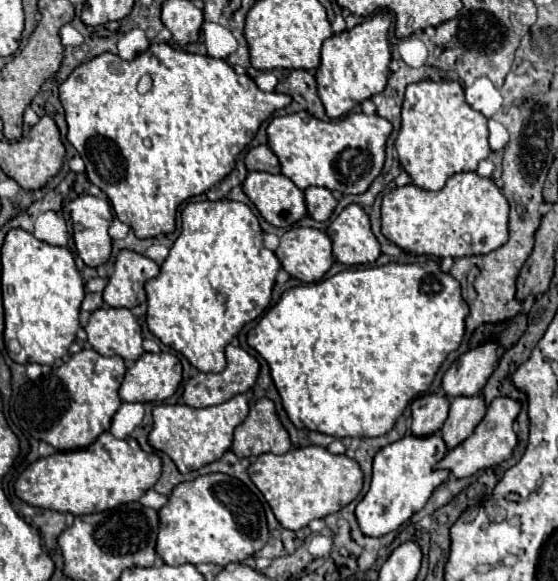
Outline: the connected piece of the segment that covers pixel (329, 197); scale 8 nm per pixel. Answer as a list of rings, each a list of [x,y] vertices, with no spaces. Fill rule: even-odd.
[[[309,187],[305,191],[305,203],[307,203],[309,215],[315,221],[327,221],[331,217],[333,209],[337,207],[333,193],[325,187]]]

